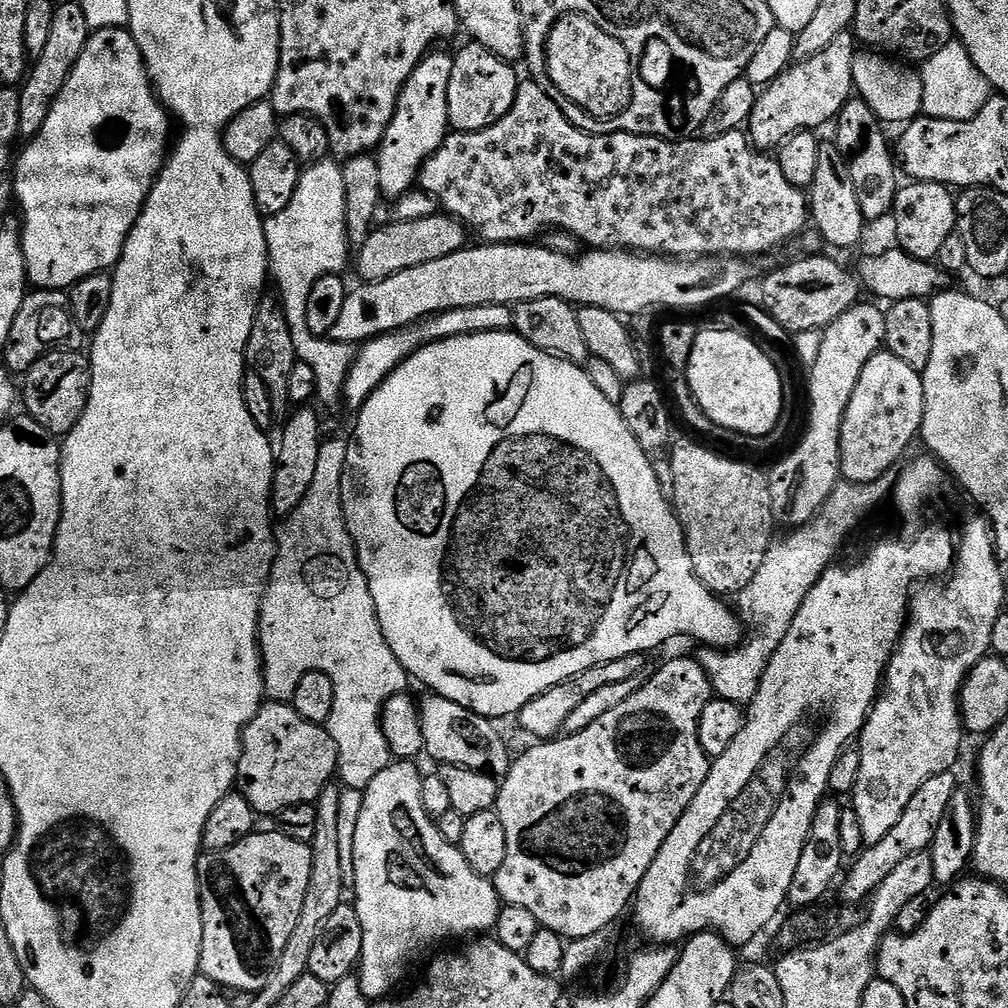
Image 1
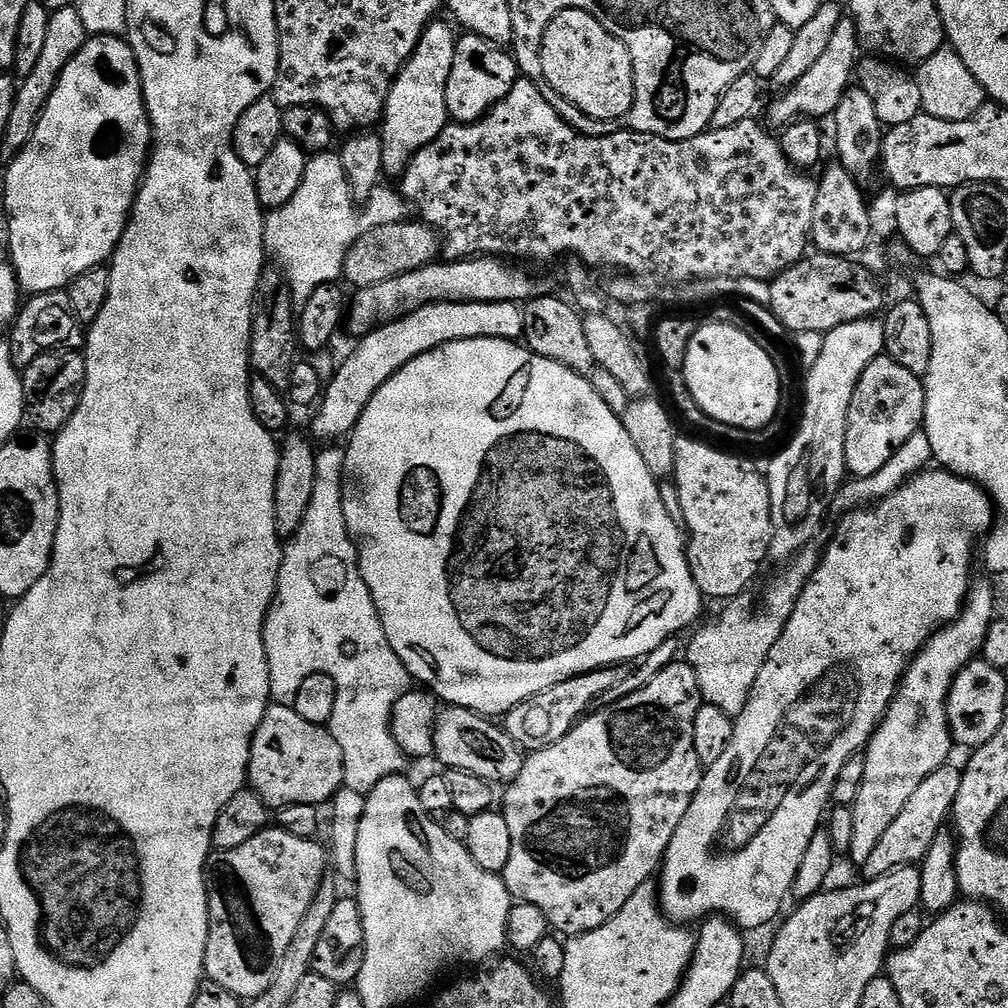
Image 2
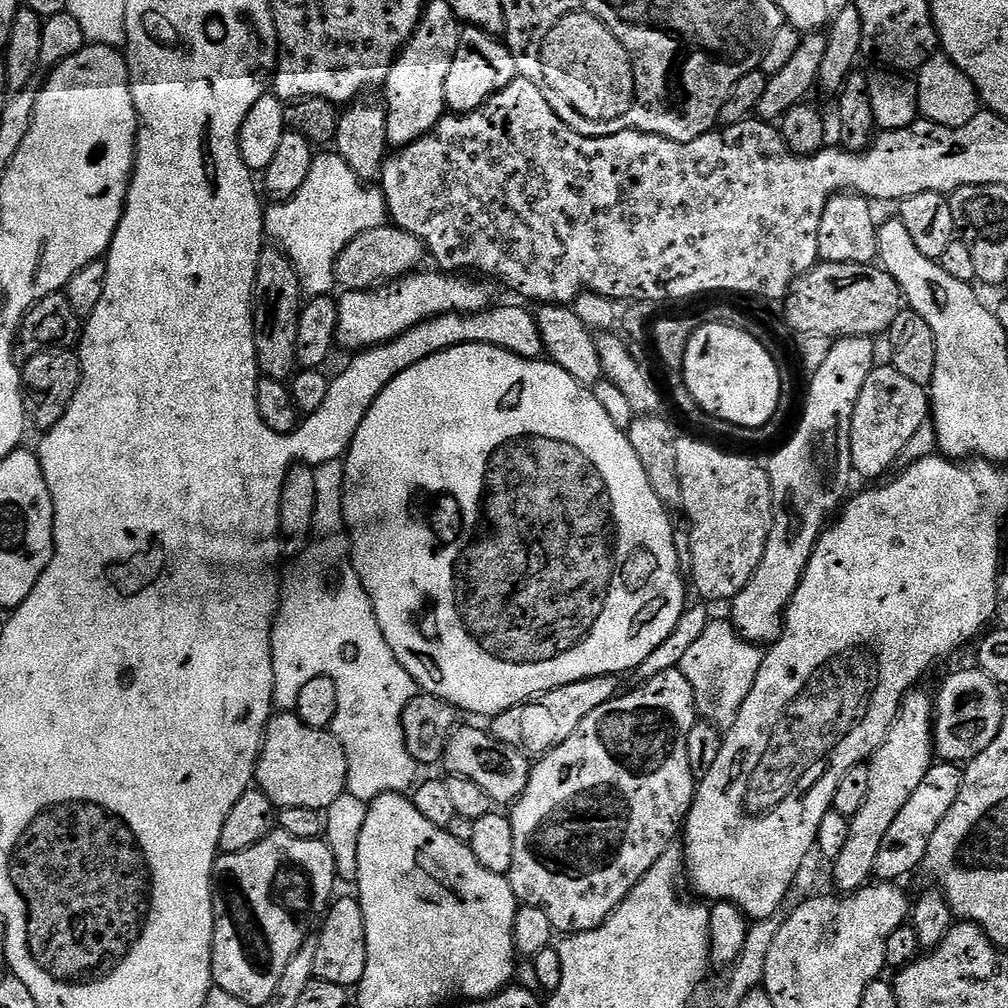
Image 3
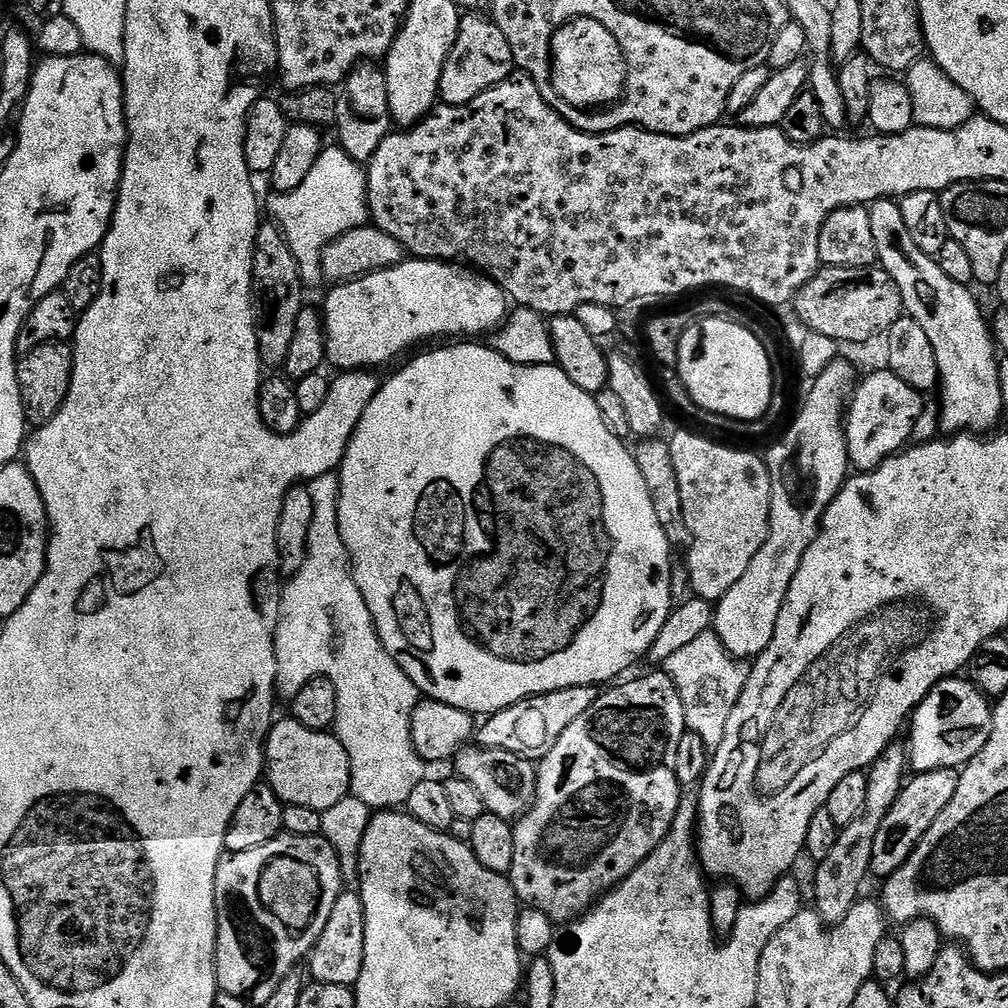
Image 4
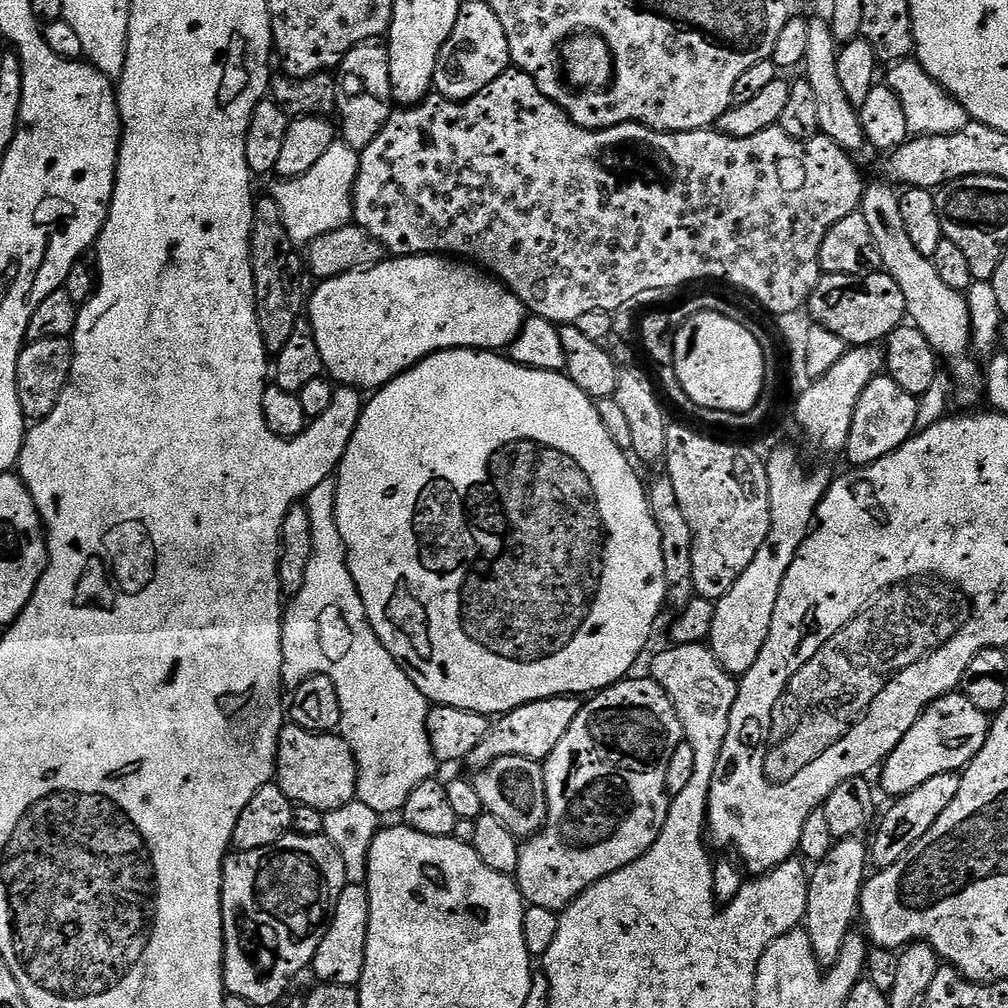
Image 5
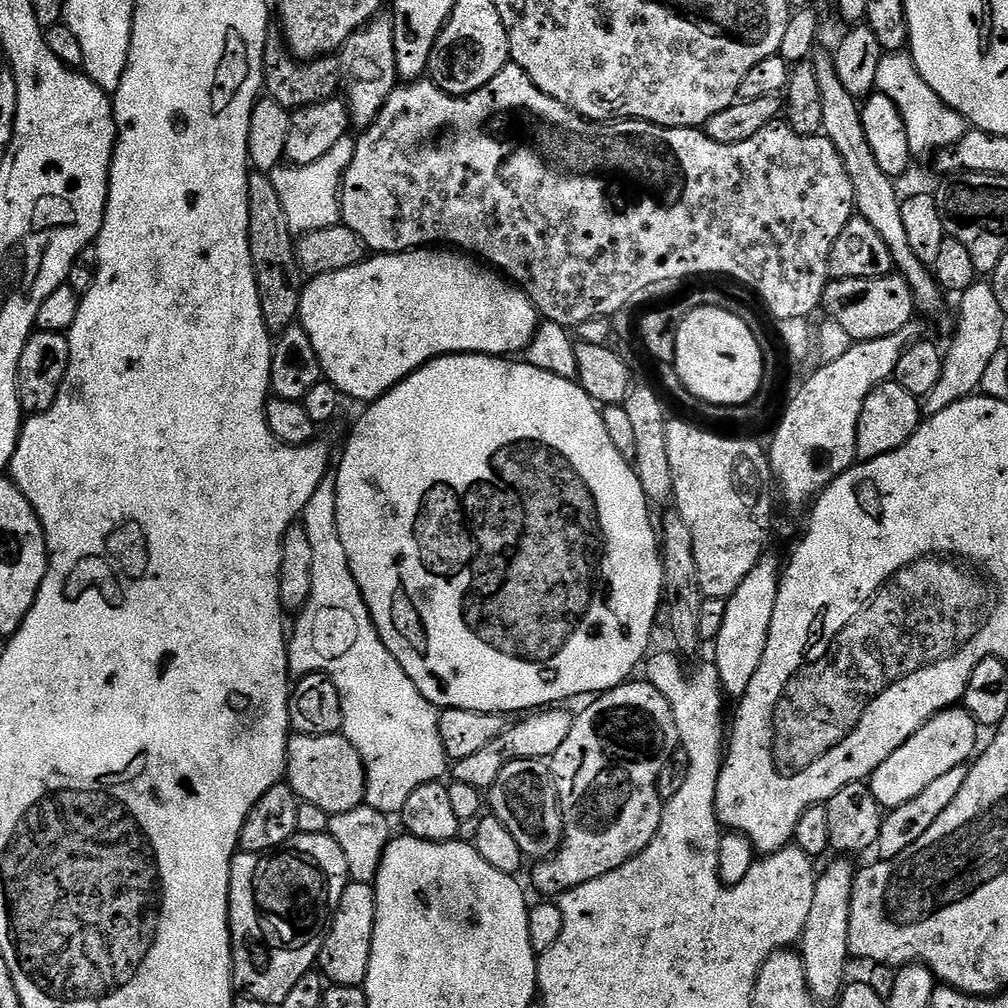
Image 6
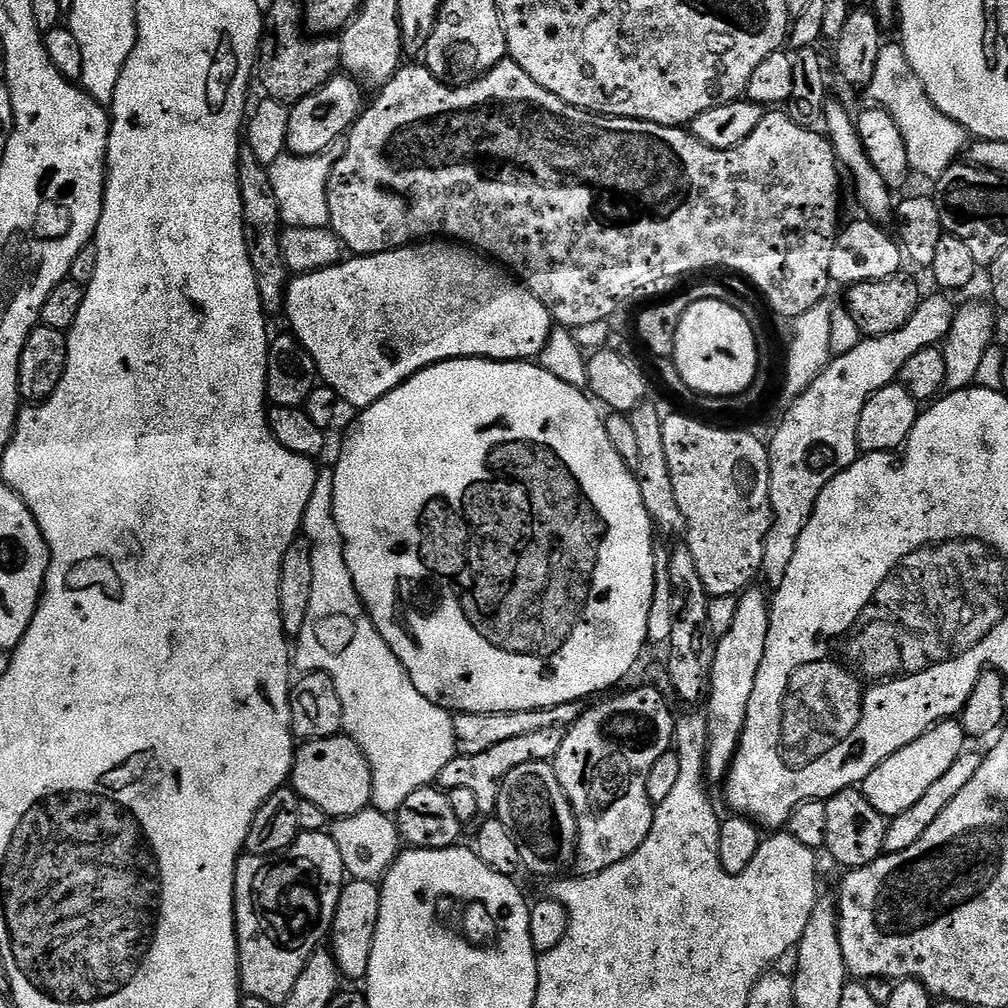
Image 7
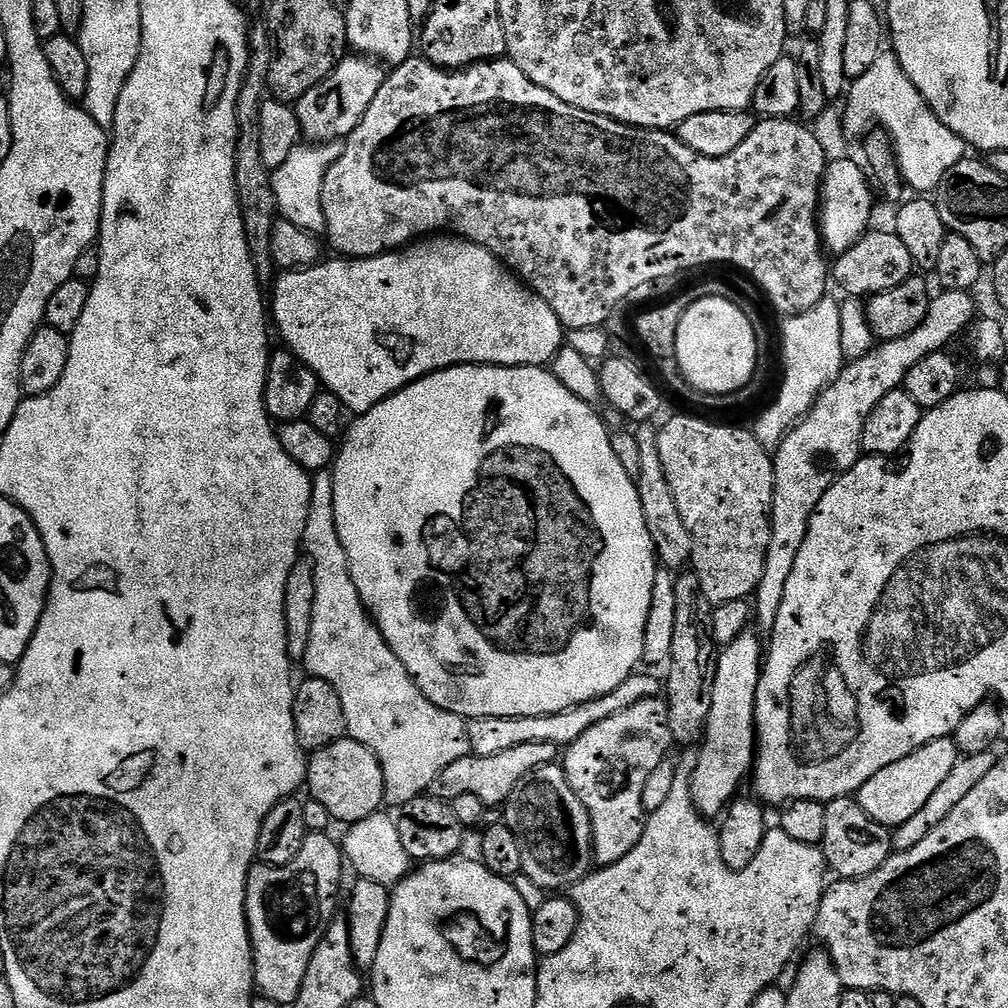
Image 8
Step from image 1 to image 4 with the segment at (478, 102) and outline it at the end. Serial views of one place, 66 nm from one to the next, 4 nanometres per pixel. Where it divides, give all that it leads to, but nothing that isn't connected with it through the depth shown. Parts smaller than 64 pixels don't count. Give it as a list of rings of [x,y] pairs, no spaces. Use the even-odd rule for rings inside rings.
[[[484,14],[461,15],[460,33],[450,50],[450,58],[442,66],[439,99],[446,104],[468,104],[513,72],[514,54],[510,54],[510,42],[506,42],[506,34],[502,34],[496,21]]]

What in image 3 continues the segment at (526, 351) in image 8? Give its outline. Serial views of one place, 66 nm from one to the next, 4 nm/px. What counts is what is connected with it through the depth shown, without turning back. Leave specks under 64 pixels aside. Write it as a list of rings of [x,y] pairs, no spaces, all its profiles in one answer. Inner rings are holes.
[[[417,270],[398,280],[385,282],[379,286],[365,288],[362,292],[345,291],[344,297],[338,300],[338,326],[336,327],[336,343],[342,349],[363,350],[376,344],[384,344],[387,340],[398,338],[406,330],[418,326],[423,320],[433,320],[447,312],[483,312],[493,303],[492,292],[484,284],[476,280],[463,280],[463,275],[449,274],[443,270],[424,272]]]

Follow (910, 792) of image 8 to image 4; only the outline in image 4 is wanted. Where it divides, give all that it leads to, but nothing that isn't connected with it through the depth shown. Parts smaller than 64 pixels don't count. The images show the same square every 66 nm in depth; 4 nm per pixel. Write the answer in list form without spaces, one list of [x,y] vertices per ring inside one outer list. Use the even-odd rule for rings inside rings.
[[[955,676],[936,683],[910,718],[908,762],[911,769],[917,773],[964,767],[981,752],[990,738],[992,709],[989,697],[971,679]]]

